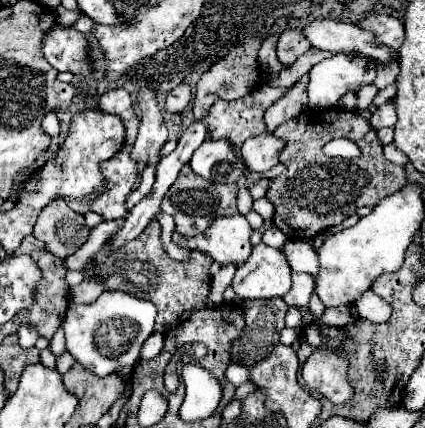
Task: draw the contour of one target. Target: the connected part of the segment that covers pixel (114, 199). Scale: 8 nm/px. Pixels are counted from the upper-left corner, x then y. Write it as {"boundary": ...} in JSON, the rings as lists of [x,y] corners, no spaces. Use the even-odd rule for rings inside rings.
{"boundary":[[[124,145],[112,159],[102,163],[106,177],[104,191],[90,203],[92,211],[104,215],[104,219],[120,219],[126,215],[126,197],[138,179],[138,165],[130,157],[132,145]]]}

